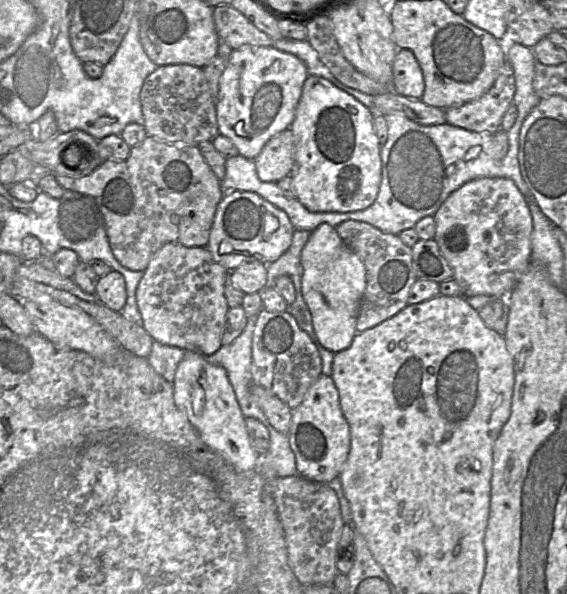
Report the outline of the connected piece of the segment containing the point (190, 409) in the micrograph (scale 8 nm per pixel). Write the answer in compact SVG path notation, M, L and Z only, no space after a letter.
M188 351L180 361L173 381L174 402L185 412L202 440L237 471L258 470L260 455L251 445L245 416L224 367L212 364L198 352Z

